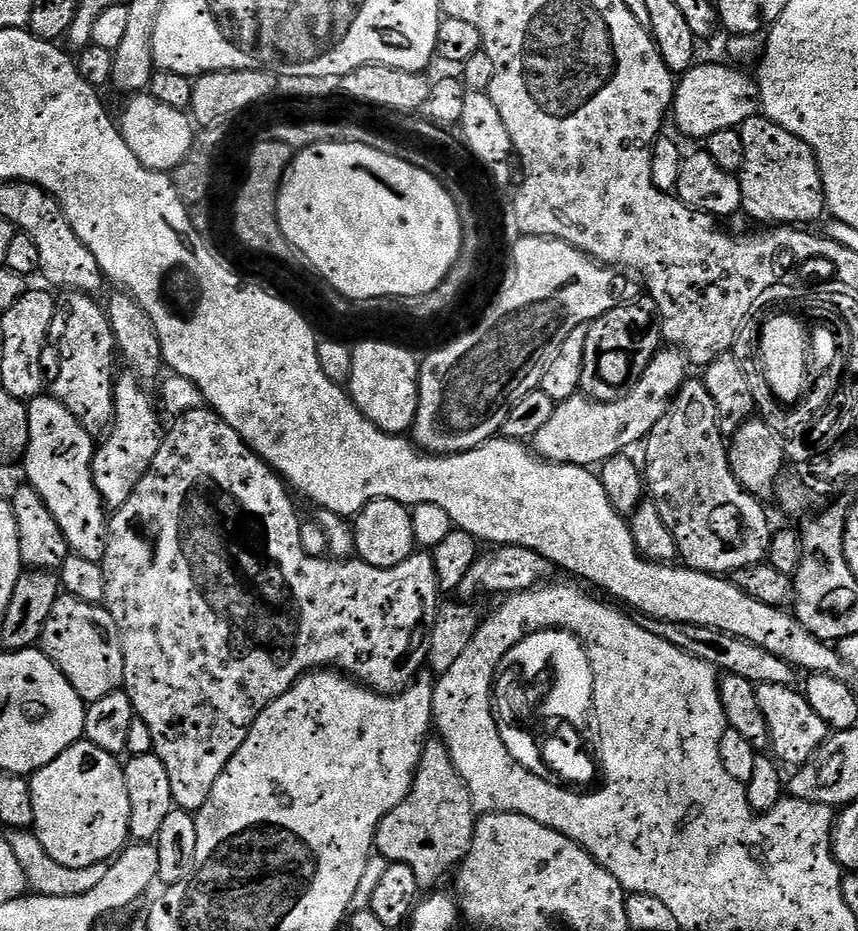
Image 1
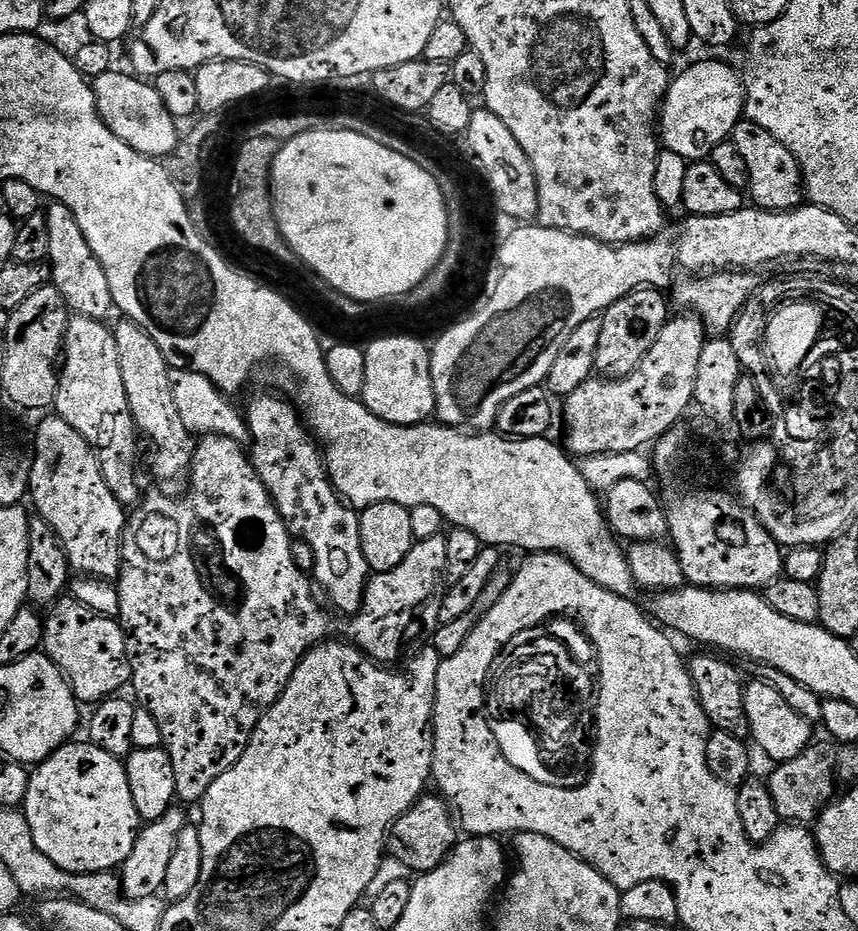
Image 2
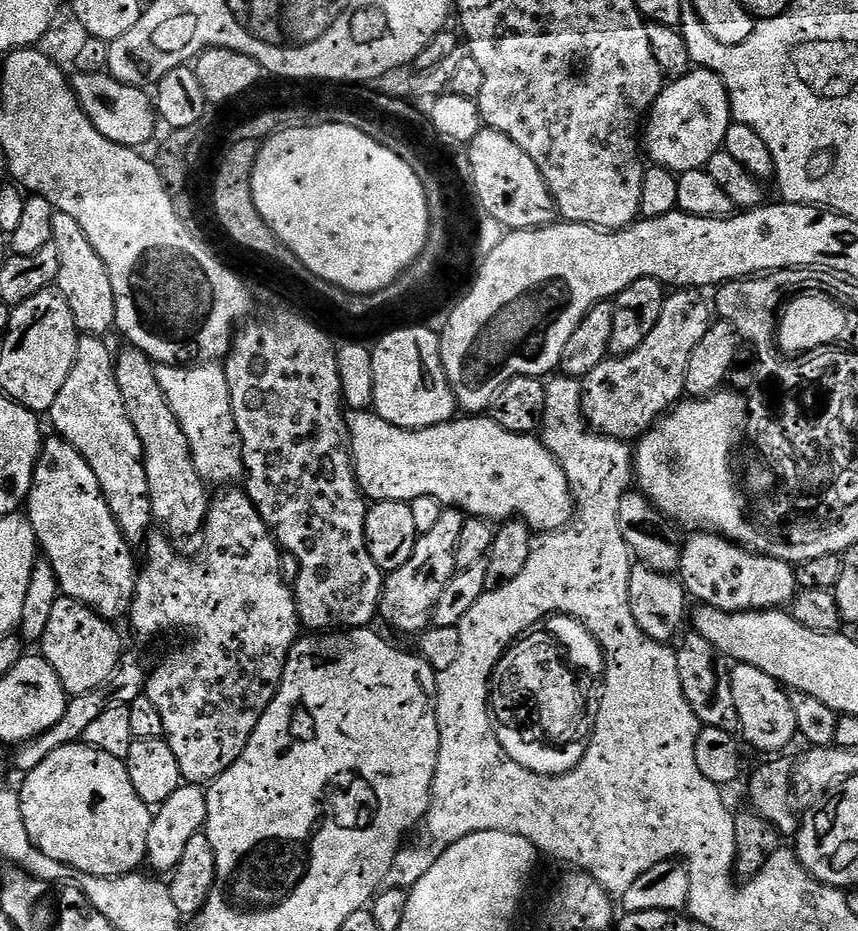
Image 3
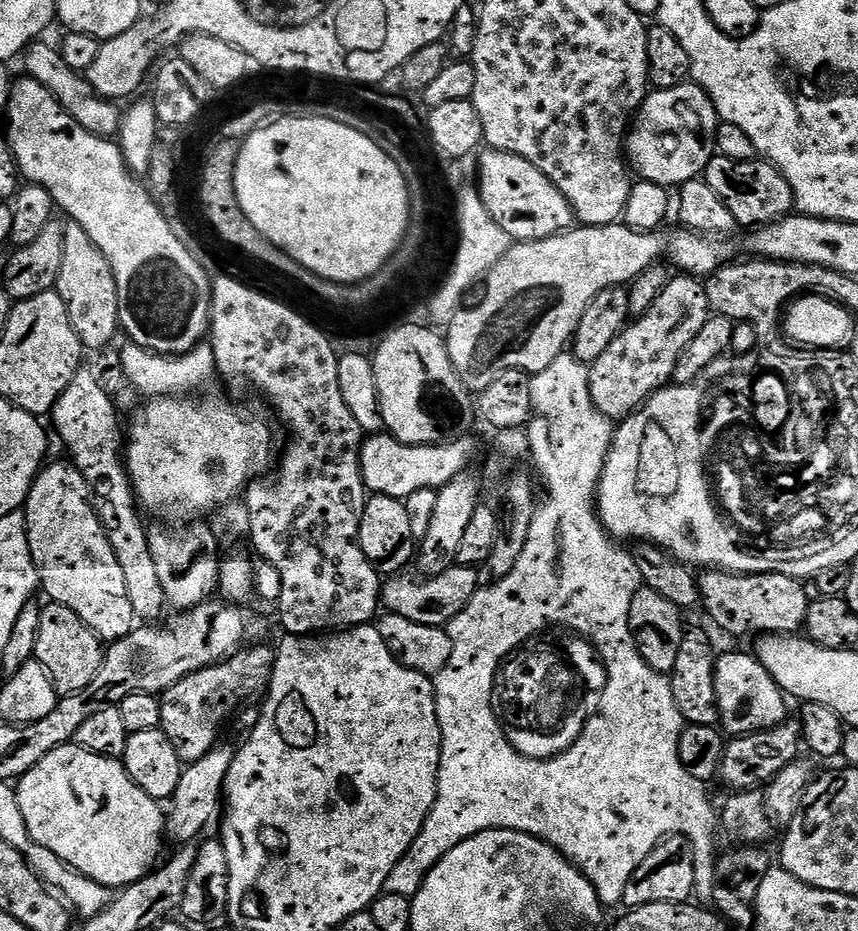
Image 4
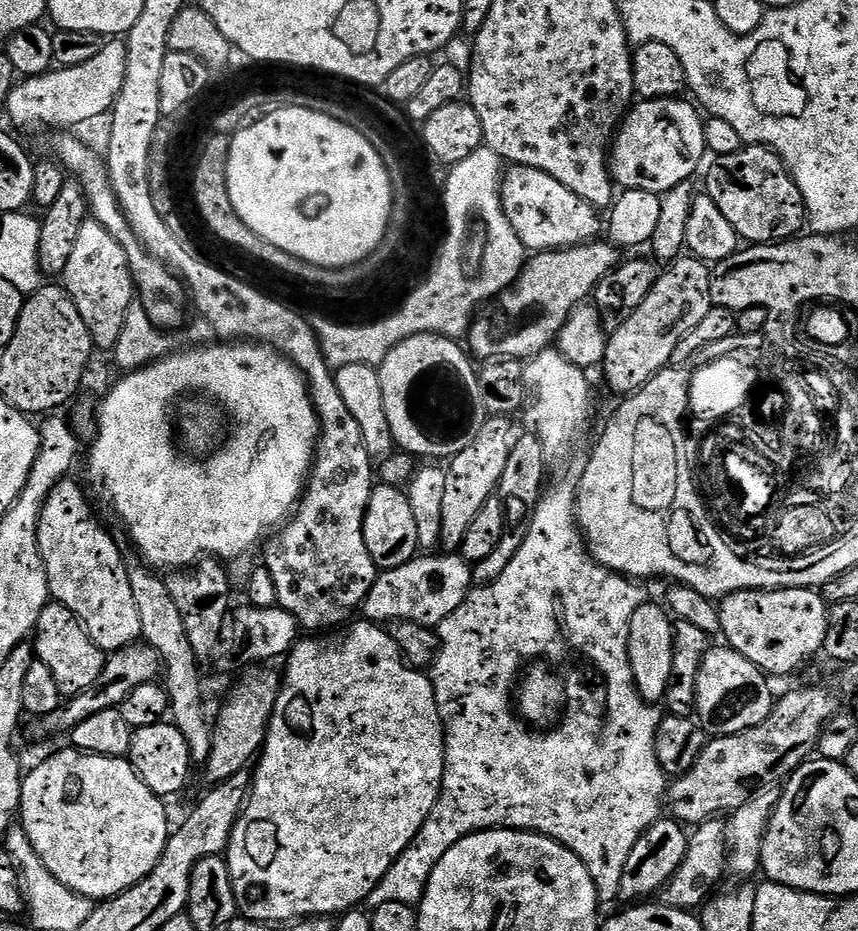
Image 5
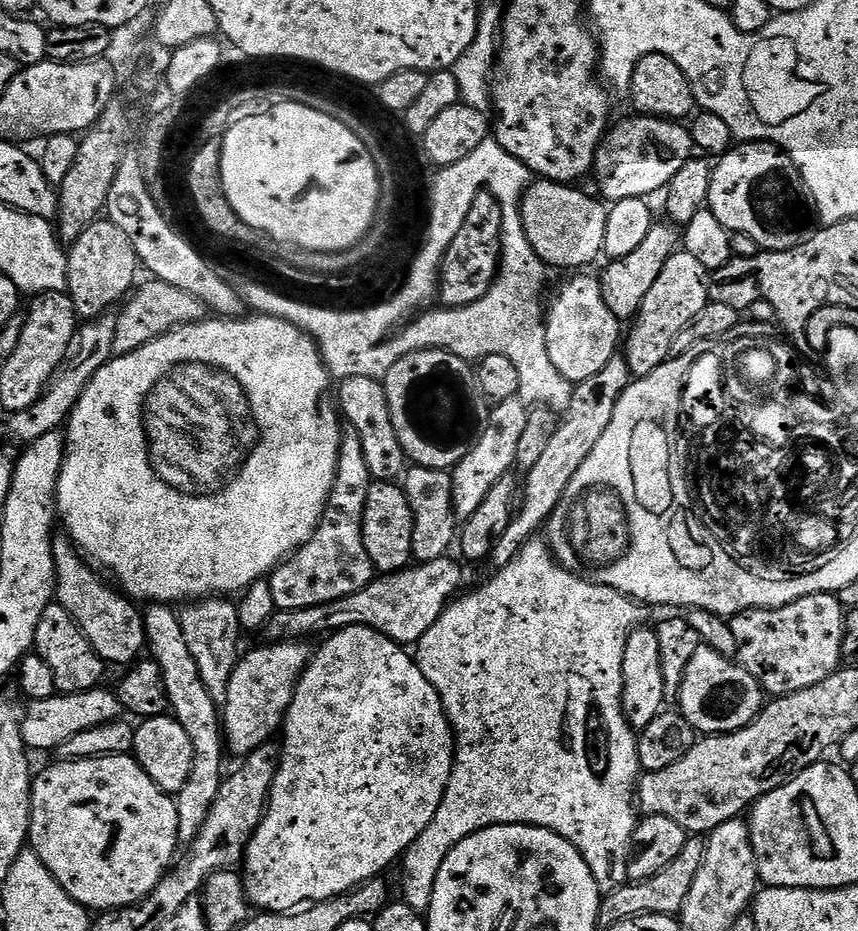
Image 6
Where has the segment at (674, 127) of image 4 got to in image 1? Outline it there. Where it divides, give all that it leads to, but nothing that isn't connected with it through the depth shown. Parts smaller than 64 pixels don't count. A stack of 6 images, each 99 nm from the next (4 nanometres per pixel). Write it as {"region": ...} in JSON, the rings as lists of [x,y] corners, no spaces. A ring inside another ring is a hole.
{"region":[[[700,62],[679,77],[674,88],[674,116],[676,112],[676,124],[682,135],[704,142],[722,130],[739,129],[761,111],[760,87],[755,79],[739,67],[729,67]]]}

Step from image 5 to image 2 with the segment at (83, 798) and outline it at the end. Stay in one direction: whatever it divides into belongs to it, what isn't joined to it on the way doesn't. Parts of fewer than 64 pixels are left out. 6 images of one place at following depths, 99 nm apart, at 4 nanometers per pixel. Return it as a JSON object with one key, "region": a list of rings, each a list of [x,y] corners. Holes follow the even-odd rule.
{"region":[[[69,742],[50,757],[35,765],[28,777],[28,789],[22,805],[24,817],[28,820],[34,846],[67,872],[74,874],[94,874],[119,869],[130,858],[134,842],[138,838],[142,821],[138,810],[134,810],[134,797],[130,794],[130,782],[126,778],[124,760],[118,756],[106,754],[90,742],[76,744]]]}

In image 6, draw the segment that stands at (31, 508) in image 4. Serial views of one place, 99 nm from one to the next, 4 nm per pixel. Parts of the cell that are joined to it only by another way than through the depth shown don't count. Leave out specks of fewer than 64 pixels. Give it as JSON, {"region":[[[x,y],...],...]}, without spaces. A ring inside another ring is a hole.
{"region":[[[56,538],[52,541],[56,563],[55,599],[76,619],[78,626],[103,660],[109,665],[131,665],[143,653],[140,651],[145,651],[148,642],[141,609],[111,583],[104,584],[103,578],[99,576],[101,573],[77,551],[71,539],[63,539]]]}

